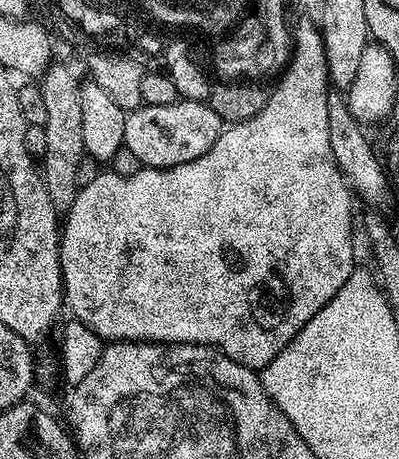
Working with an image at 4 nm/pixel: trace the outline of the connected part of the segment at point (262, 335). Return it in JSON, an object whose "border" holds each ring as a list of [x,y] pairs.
{"border":[[[304,23],[304,26],[297,33],[295,30],[294,44],[291,46],[291,58],[286,68],[279,74],[278,79],[280,79],[280,82],[277,83],[276,90],[272,89],[269,92],[268,102],[258,111],[258,115],[254,115],[245,121],[229,124],[224,132],[218,135],[214,147],[210,147],[210,151],[206,151],[206,155],[202,155],[190,163],[182,163],[169,169],[141,167],[138,175],[130,175],[129,177],[123,177],[111,171],[101,171],[92,182],[86,183],[86,187],[77,189],[74,203],[66,211],[65,217],[68,218],[65,221],[63,218],[60,234],[60,276],[64,278],[64,301],[67,308],[68,305],[72,308],[71,316],[75,320],[86,323],[86,327],[90,327],[90,331],[94,331],[108,343],[113,341],[151,341],[162,345],[212,345],[230,359],[234,359],[234,363],[242,363],[248,369],[259,371],[265,369],[271,363],[274,355],[278,355],[278,351],[282,351],[282,347],[286,347],[292,342],[294,335],[298,335],[298,331],[302,331],[302,327],[306,327],[306,323],[310,323],[310,319],[314,319],[314,315],[318,315],[318,311],[322,311],[322,307],[326,307],[326,303],[330,303],[330,299],[334,299],[334,295],[338,295],[342,283],[346,283],[346,279],[350,279],[350,275],[358,267],[356,249],[352,246],[352,201],[354,202],[354,194],[348,188],[344,174],[336,166],[334,151],[330,151],[330,127],[326,123],[327,95],[330,90],[327,56],[324,54],[323,36],[314,24]]]}

